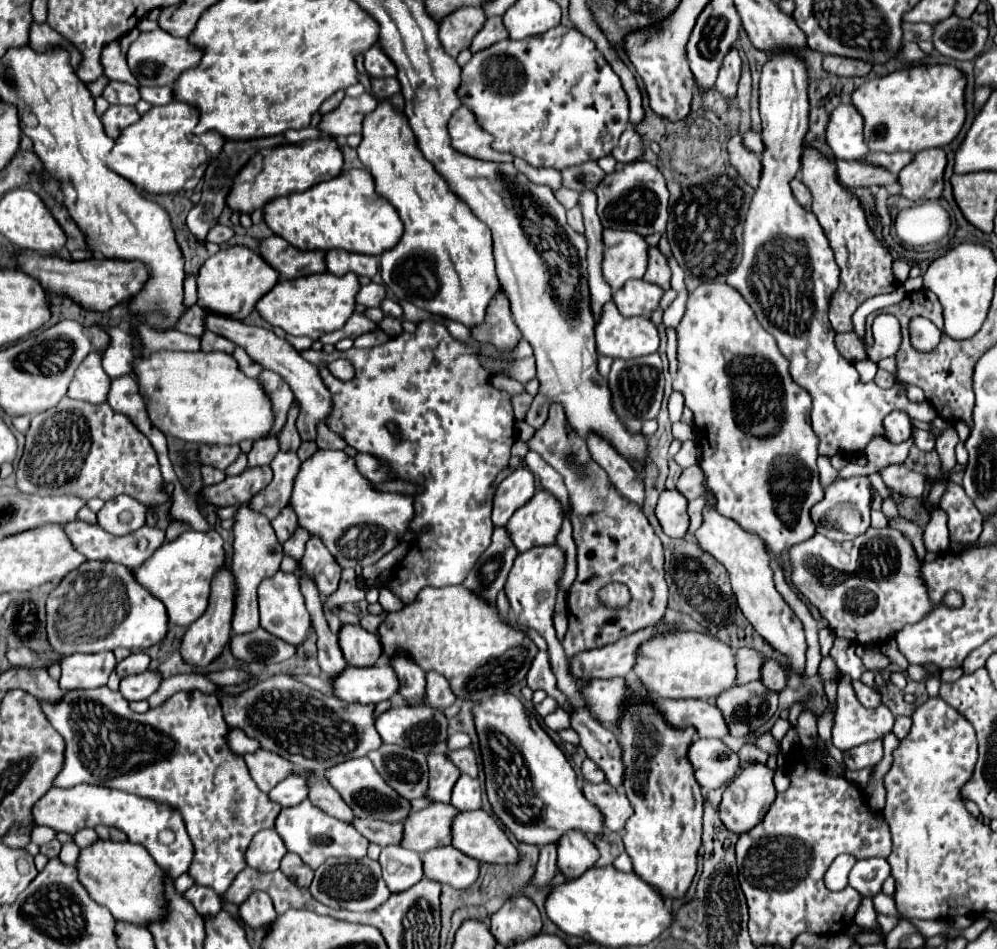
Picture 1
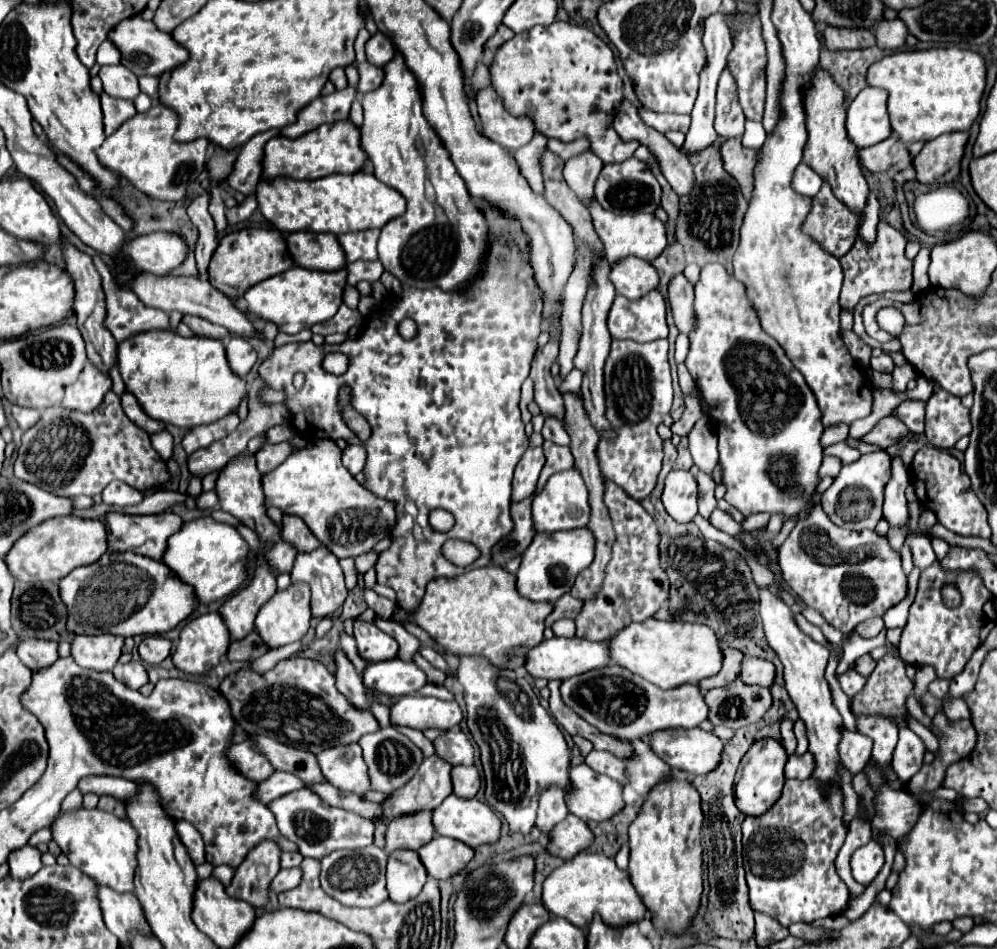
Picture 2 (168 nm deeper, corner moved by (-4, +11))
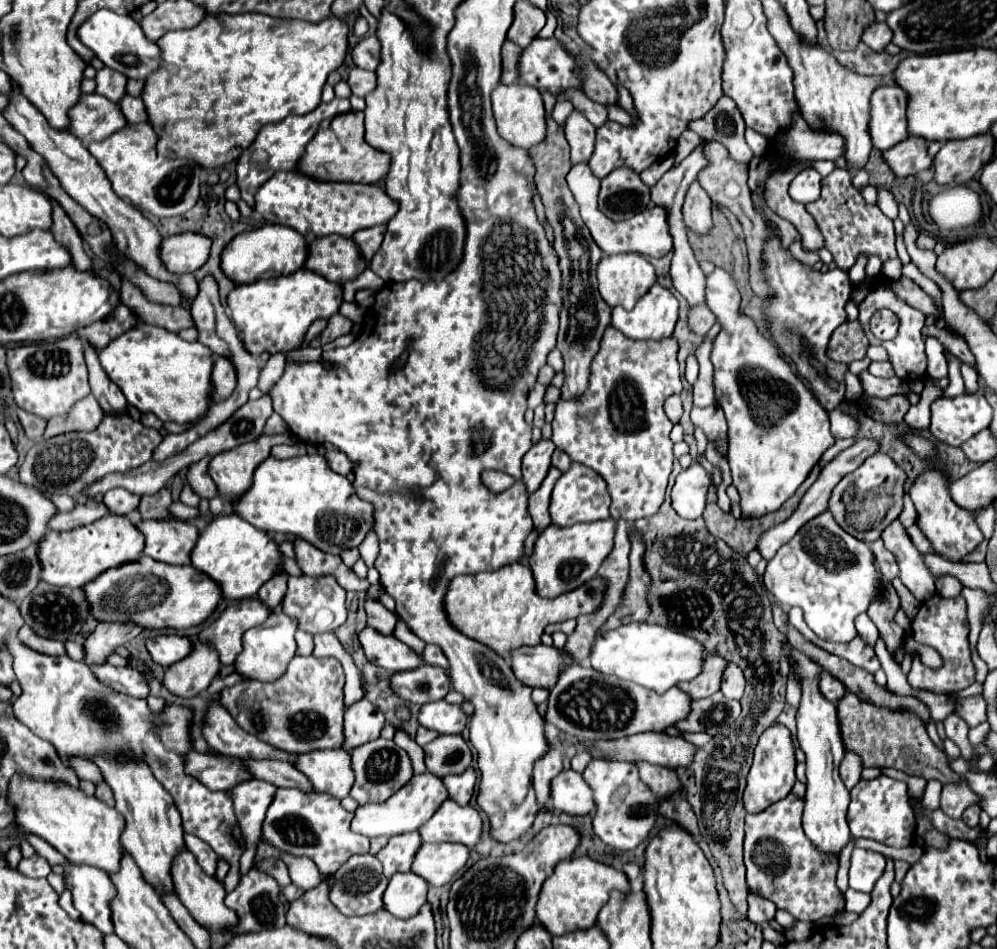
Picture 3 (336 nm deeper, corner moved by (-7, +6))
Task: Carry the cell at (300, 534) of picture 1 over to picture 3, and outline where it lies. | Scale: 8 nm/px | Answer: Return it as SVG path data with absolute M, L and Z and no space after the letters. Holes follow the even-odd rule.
M278 571L278 573L274 573L272 575L272 579L268 579L262 587L260 587L260 591L258 591L258 597L264 601L264 603L268 603L268 607L274 611L276 609L276 605L282 601L282 597L284 597L284 593L286 593L286 579L288 579L288 573L286 571Z

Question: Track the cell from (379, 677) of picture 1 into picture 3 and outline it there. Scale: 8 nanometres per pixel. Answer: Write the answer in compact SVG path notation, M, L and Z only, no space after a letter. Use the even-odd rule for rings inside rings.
M422 663L418 669L392 673L390 687L406 703L424 705L428 701L418 699L444 699L444 695L450 691L450 679L440 667Z

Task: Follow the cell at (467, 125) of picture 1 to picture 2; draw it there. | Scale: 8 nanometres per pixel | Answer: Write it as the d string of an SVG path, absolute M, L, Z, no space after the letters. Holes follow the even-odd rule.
M483 88L477 94L477 112L483 122L483 132L489 140L501 144L503 148L517 150L525 146L533 134L535 124L531 118L525 116L511 116L505 112L505 106L501 104L501 96L497 96L495 88Z

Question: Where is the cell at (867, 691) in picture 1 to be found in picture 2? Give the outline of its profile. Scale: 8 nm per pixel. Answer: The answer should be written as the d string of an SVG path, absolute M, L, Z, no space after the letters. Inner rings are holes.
M847 670L845 674L837 676L837 680L839 680L841 690L843 690L849 698L855 696L855 694L863 688L863 684L865 684L865 678L863 678L859 672L855 672L855 670Z

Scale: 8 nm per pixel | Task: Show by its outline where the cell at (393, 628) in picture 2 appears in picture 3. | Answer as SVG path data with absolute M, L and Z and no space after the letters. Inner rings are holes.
M366 597L366 615L368 615L368 625L374 627L378 633L394 635L394 627L398 623L396 615L370 597Z

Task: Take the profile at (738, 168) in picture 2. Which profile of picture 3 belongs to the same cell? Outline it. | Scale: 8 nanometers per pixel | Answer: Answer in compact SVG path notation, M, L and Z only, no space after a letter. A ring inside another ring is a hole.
M712 141L704 147L704 155L708 159L708 165L698 173L698 181L706 189L706 193L712 197L714 203L730 209L738 217L738 221L742 225L742 231L744 231L744 237L746 237L746 247L748 247L748 257L750 257L750 287L758 297L766 299L768 285L764 285L760 269L762 269L762 245L764 245L768 233L766 233L766 225L764 225L762 215L756 211L756 207L752 203L752 191L746 185L748 165L734 161L728 155L728 149L724 149L724 145L720 145L716 141Z

